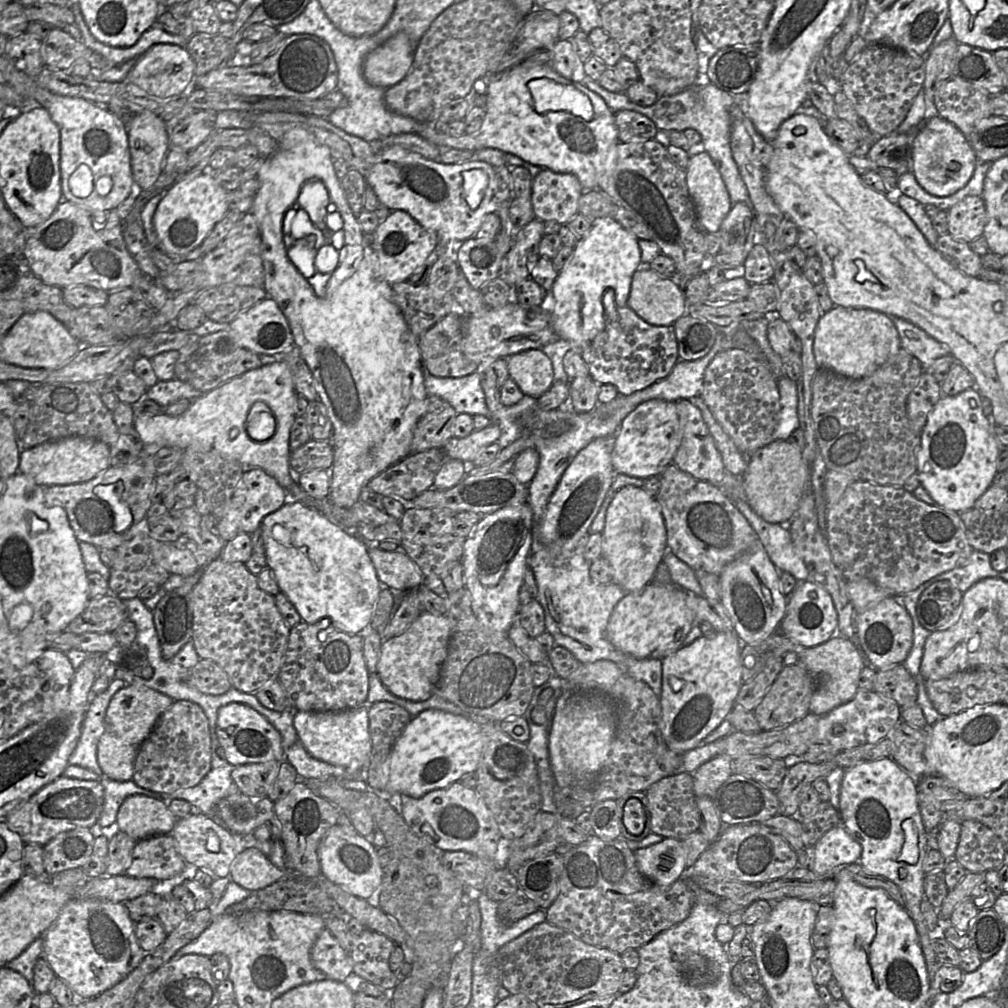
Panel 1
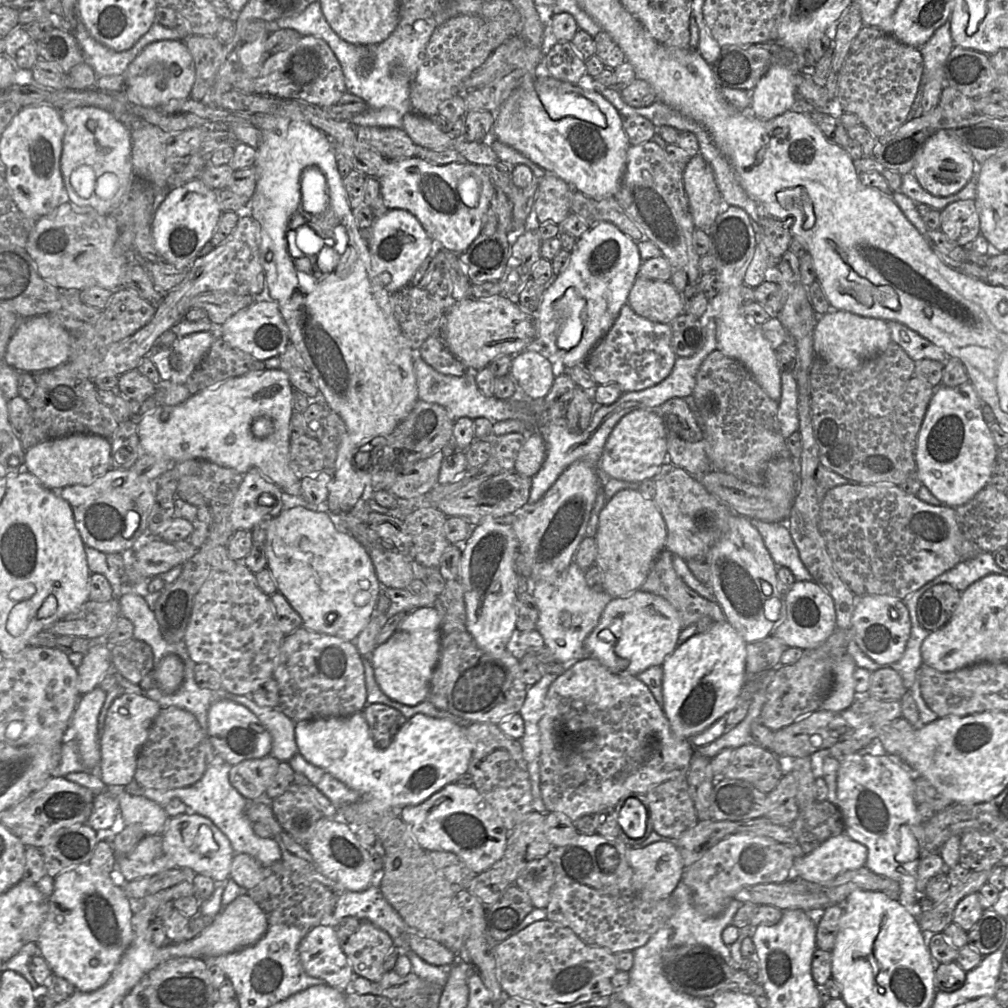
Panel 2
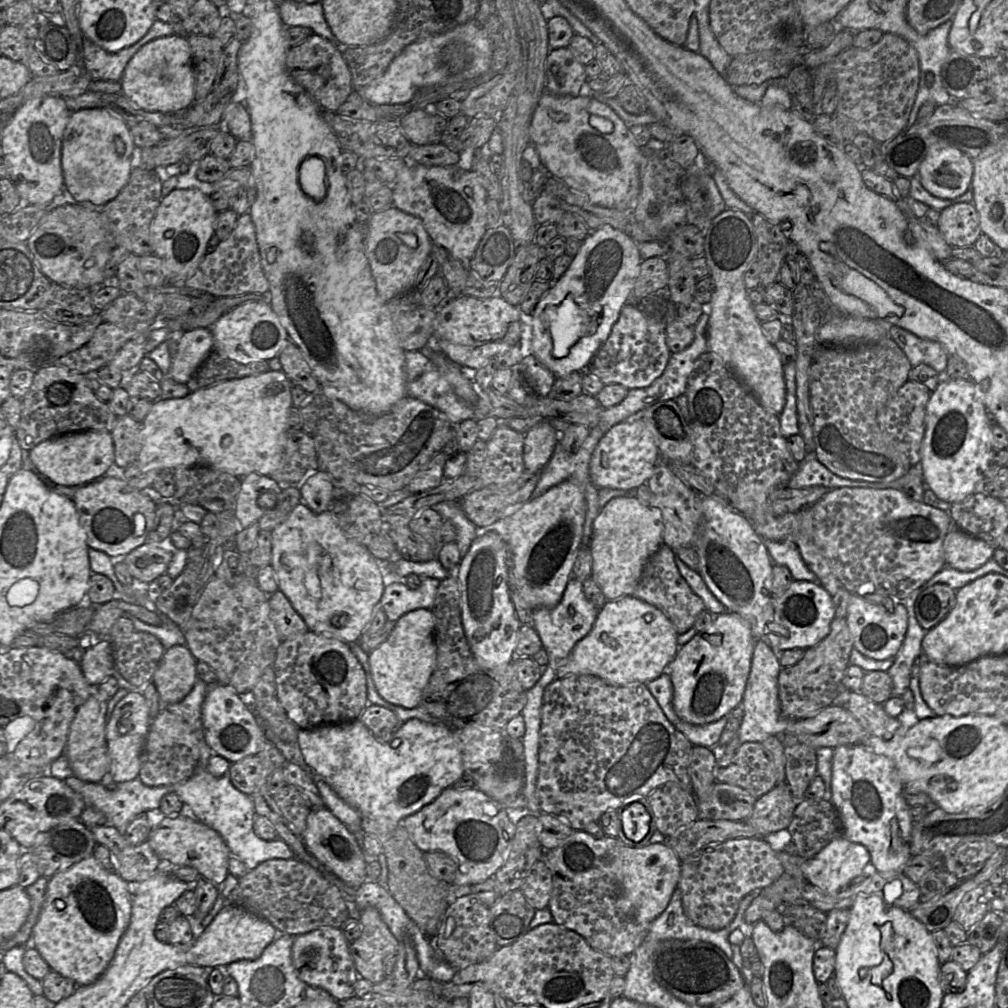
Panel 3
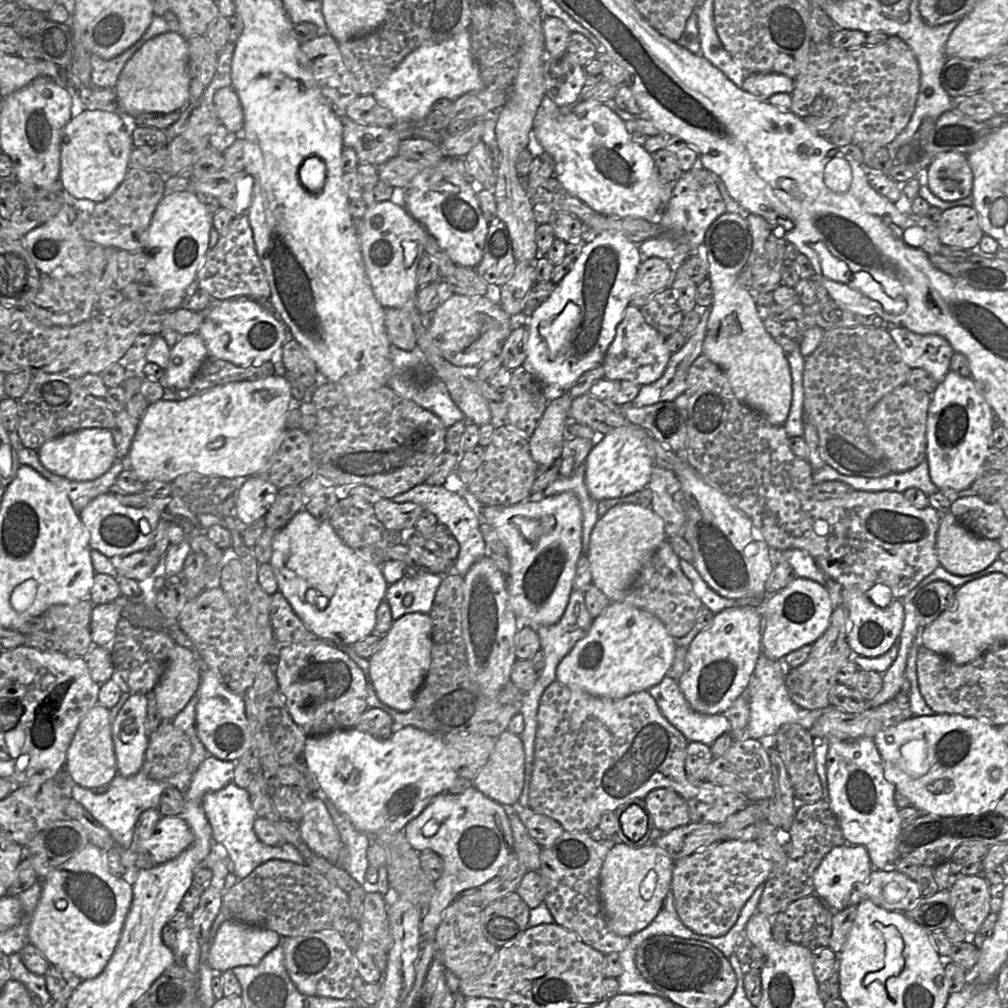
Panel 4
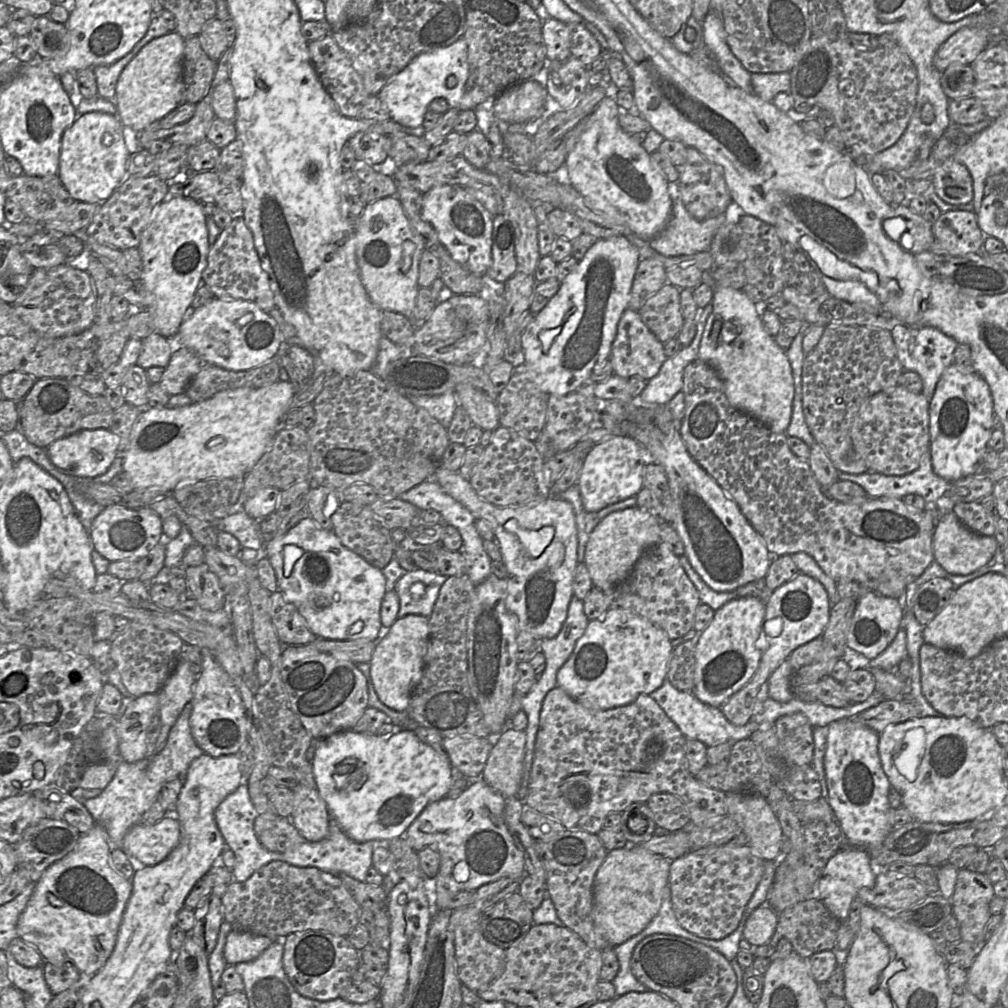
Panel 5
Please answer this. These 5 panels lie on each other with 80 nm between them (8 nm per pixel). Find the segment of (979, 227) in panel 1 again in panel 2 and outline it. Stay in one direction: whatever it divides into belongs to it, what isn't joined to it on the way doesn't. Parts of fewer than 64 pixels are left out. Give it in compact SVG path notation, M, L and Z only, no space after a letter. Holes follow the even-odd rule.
M973 199L955 201L941 210L941 231L962 247L980 234L980 217Z

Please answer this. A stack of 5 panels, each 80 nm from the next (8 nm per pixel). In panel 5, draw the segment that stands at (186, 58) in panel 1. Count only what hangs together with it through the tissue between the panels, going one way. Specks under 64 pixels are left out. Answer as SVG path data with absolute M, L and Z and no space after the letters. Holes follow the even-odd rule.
M178 32L154 38L123 69L116 86L117 115L124 126L143 132L183 102L185 39Z

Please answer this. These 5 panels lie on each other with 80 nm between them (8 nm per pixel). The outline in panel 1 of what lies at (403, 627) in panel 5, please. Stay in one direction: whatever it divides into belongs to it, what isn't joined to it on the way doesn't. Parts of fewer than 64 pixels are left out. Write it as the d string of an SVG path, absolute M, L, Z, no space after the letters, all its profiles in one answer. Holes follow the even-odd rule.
M422 612L402 633L383 639L376 673L393 695L410 701L425 701L434 693L446 658L450 626L445 615Z

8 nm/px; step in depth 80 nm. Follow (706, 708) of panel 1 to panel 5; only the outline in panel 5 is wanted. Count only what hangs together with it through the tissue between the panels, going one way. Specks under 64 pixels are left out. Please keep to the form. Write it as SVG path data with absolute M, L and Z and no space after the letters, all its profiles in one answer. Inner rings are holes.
M751 596L731 600L715 611L712 621L699 634L695 651L693 694L701 702L720 708L754 676L764 651L763 621L765 611L765 603Z

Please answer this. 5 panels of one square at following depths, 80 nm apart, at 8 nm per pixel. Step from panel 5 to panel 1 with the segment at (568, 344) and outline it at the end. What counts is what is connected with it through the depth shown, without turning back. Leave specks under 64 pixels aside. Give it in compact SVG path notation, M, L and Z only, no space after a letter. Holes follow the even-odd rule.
M612 218L595 219L573 248L571 257L540 305L550 313L551 324L558 338L569 342L572 350L580 351L604 328L602 299L605 291L614 291L616 306L626 306L633 274L641 266L638 239Z

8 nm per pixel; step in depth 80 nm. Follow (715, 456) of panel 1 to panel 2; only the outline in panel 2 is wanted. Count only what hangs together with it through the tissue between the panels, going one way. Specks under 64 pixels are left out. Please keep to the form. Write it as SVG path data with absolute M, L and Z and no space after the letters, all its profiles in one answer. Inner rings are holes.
M671 398L665 403L647 408L653 410L663 421L667 441L667 461L691 475L707 474L715 470L706 454L706 442L693 413L683 398Z

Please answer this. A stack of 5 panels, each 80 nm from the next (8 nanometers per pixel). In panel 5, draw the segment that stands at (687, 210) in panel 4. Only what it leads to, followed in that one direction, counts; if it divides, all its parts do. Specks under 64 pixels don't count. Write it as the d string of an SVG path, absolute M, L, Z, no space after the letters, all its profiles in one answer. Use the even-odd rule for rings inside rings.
M674 199L671 215L666 227L649 240L650 246L664 256L681 256L710 251L711 242L718 228L726 222L724 213L713 218L699 221L685 208L680 199Z

